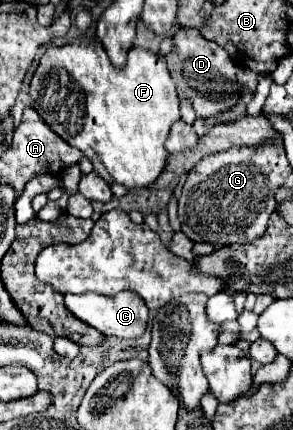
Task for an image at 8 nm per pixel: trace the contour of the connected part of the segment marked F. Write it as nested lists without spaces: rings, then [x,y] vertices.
[[[80,37],[78,45],[68,43],[64,47],[50,47],[42,55],[30,83],[30,105],[58,137],[80,149],[92,161],[98,175],[102,175],[108,183],[122,183],[128,189],[144,189],[158,179],[168,157],[164,141],[168,139],[172,123],[180,119],[178,93],[160,55],[144,47],[130,47],[126,65],[114,67],[100,41],[88,37]]]

